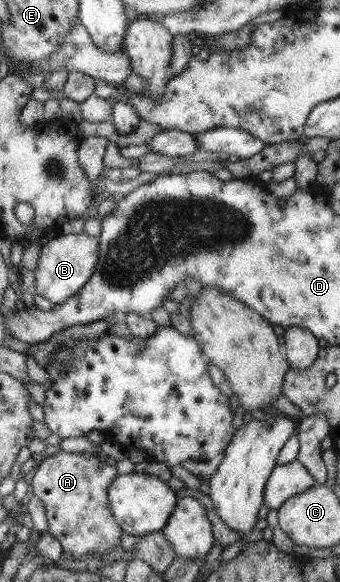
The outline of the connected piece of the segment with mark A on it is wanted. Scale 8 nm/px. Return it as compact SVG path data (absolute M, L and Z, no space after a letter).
M59 450L46 456L32 479L32 493L46 510L48 532L60 541L66 556L96 557L120 547L124 530L108 506L108 487L117 477L117 467L91 453Z

